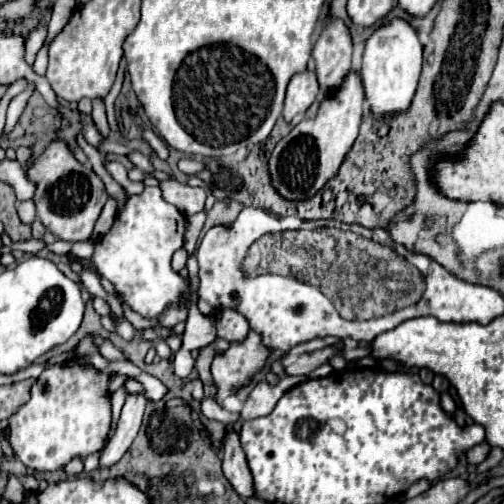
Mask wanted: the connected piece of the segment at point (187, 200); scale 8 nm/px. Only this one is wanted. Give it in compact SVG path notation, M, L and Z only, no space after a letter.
M169 179L161 181L161 189L163 197L167 197L167 201L171 201L187 217L200 212L205 206L207 191L201 187L189 187L181 185L175 179Z

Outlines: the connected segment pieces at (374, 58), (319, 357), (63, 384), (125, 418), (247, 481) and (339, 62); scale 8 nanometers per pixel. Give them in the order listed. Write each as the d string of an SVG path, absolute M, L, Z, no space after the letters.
M395 17L389 23L377 27L373 35L367 39L361 79L363 79L367 103L375 113L375 117L383 119L387 115L405 111L411 105L421 73L421 53L423 53L423 45L417 37L417 31L403 17Z
M325 347L325 349L321 349L321 351L305 353L305 355L301 355L295 363L291 363L289 367L285 367L285 375L307 375L307 373L311 373L313 369L317 369L319 365L327 363L327 359L333 357L335 353L339 353L339 351L335 351L333 347Z
M51 365L33 385L31 399L9 419L9 445L35 471L55 471L73 457L87 457L105 445L111 427L111 403L105 397L107 375L91 367Z
M143 393L127 395L123 411L121 411L119 425L117 425L117 431L111 437L111 441L107 443L107 447L105 447L105 451L101 455L99 465L109 467L109 465L115 465L123 457L123 453L129 449L129 445L137 437L145 405L147 405L147 399L143 397Z
M227 429L223 437L223 473L241 497L253 497L251 471L235 429Z
M331 17L327 27L319 33L311 57L315 59L315 73L323 91L337 89L351 69L351 35L343 19Z

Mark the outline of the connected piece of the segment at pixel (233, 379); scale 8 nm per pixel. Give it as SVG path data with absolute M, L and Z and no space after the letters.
M249 331L243 343L231 343L229 349L213 359L211 375L217 383L217 403L231 395L237 387L245 385L249 377L265 365L265 359L271 355L267 347L261 345L261 337Z

